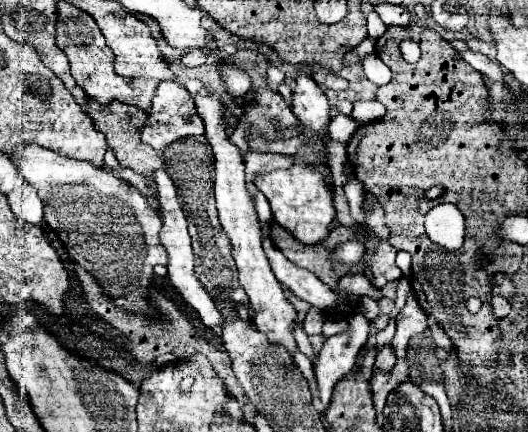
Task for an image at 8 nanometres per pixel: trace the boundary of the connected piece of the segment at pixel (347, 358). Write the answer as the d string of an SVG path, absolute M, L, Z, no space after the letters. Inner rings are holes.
M328 337L318 351L314 361L314 371L320 389L320 401L330 403L332 389L342 379L344 371L352 371L360 349L364 349L368 337Z

